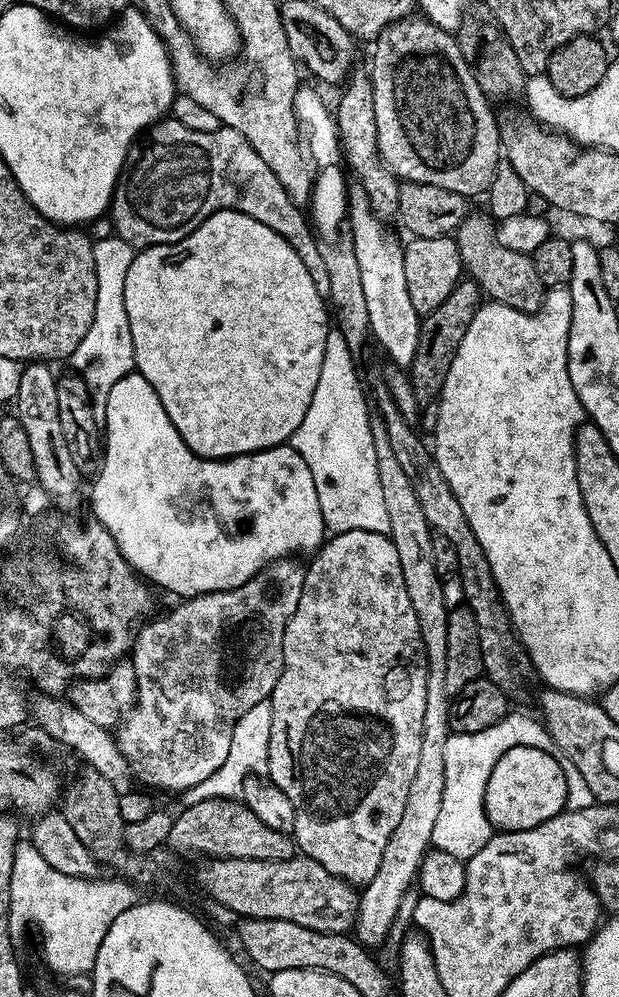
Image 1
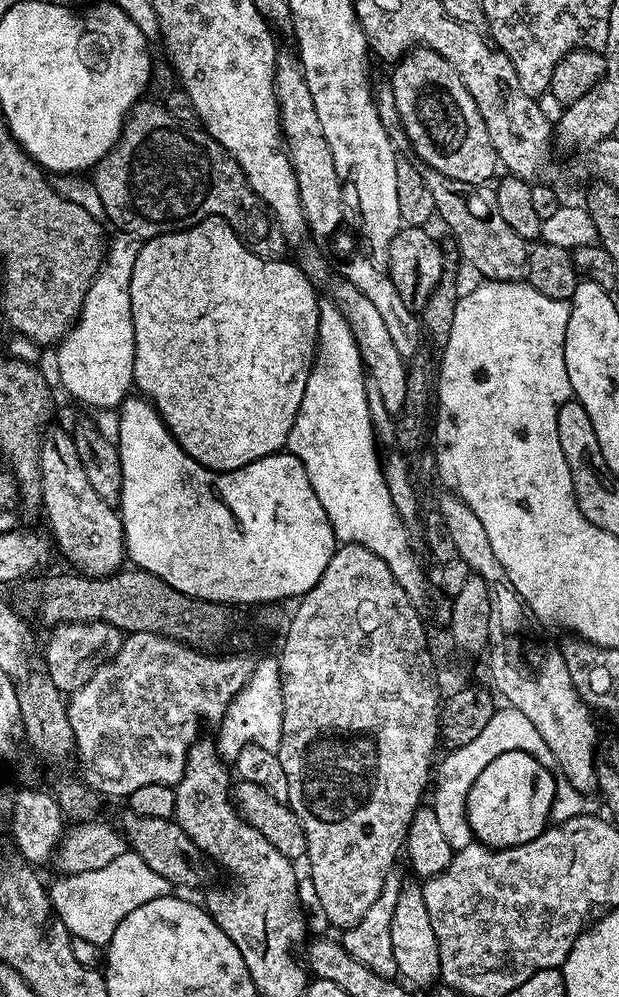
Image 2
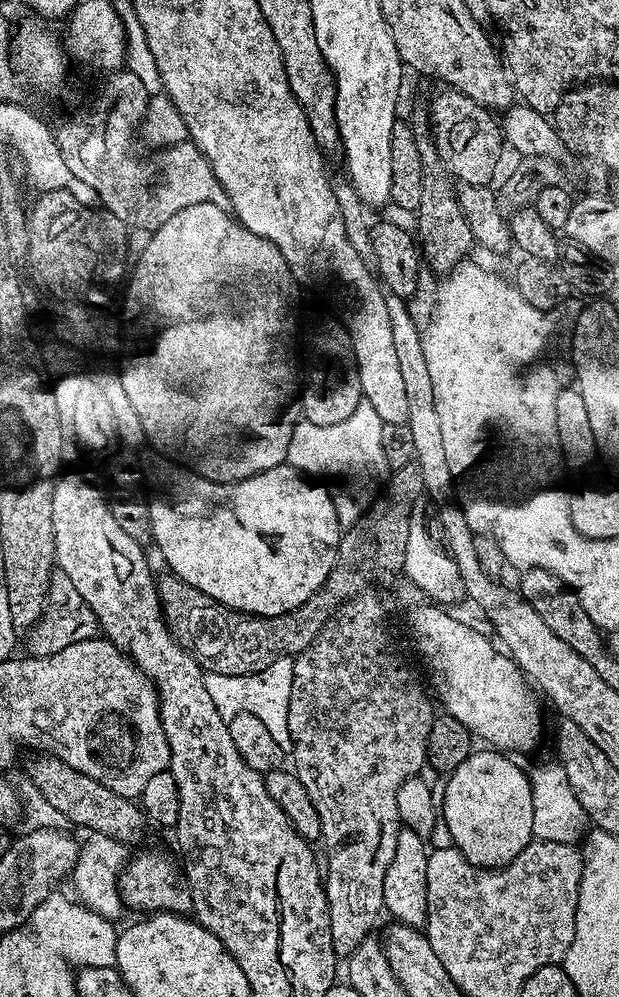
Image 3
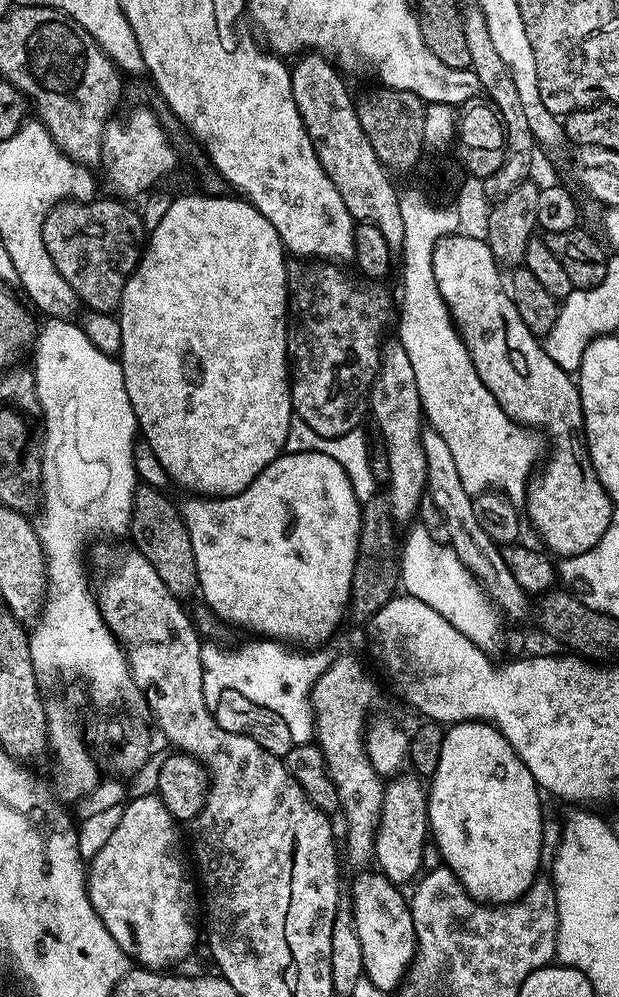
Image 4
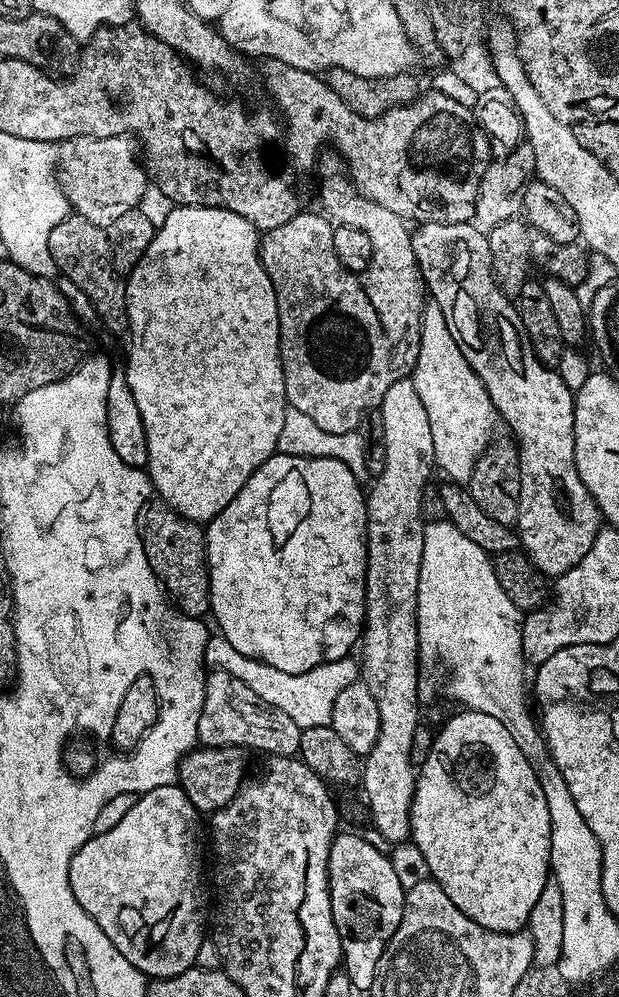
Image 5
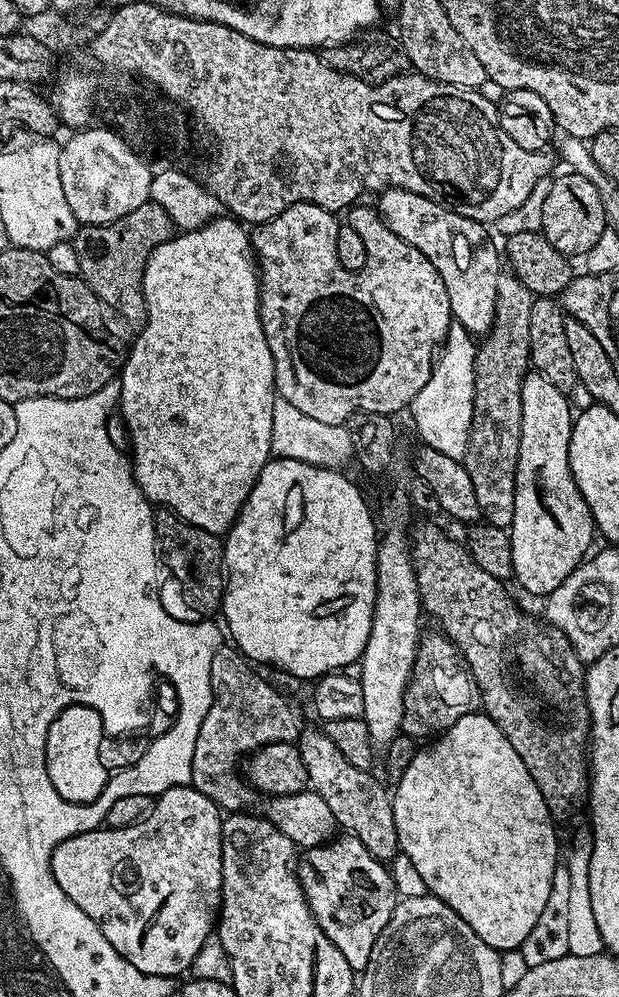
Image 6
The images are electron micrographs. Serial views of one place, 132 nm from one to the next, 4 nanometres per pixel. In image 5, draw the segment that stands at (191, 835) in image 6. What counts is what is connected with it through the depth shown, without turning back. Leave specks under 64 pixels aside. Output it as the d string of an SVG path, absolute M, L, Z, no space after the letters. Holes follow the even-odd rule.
M179 783L158 786L154 790L143 793L130 810L126 810L126 818L118 822L118 826L110 826L110 830L96 832L89 836L79 850L72 855L70 862L70 890L74 890L74 898L78 898L78 906L98 922L100 929L114 942L114 946L120 951L132 965L148 978L163 978L165 976L177 976L196 964L198 946L206 939L206 932L200 929L200 923L204 916L200 913L200 844L196 841L196 835L200 832L201 813L186 798L186 794L180 788Z

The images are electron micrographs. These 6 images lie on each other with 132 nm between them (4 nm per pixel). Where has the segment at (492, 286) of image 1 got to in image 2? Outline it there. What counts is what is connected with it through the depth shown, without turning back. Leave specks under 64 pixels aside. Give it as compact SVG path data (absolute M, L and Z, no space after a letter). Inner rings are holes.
M429 164L419 165L422 182L433 195L436 213L454 234L463 258L489 280L525 279L528 270L529 245L514 233L499 213L495 189L491 185L459 182Z

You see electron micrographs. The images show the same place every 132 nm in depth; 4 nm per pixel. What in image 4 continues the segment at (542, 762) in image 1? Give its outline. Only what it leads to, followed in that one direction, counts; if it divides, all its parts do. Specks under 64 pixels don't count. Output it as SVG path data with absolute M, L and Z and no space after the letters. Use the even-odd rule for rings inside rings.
M464 720L460 724L451 725L444 734L442 758L438 758L438 770L434 770L426 791L428 793L430 836L434 844L436 840L436 848L440 851L441 858L444 859L441 860L443 867L449 868L460 879L460 885L468 891L470 898L474 898L480 904L509 904L515 900L520 900L526 894L526 890L538 878L539 872L536 871L542 868L540 850L542 848L543 824L546 814L543 814L540 810L541 789L537 788L536 780L530 774L530 770L526 770L526 766L520 761L518 754L510 746L510 742L506 742L506 738L500 733L500 729L479 720Z

